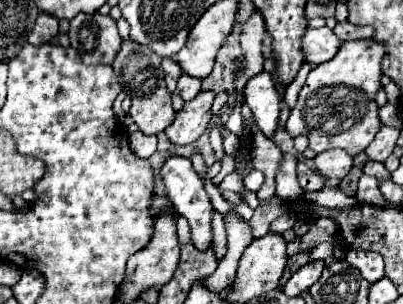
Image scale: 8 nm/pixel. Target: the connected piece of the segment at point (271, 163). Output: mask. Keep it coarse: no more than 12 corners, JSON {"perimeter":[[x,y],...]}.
{"perimeter":[[247,104],[242,118],[252,128],[252,166],[266,180],[260,200],[274,196],[282,150],[262,134]]}

